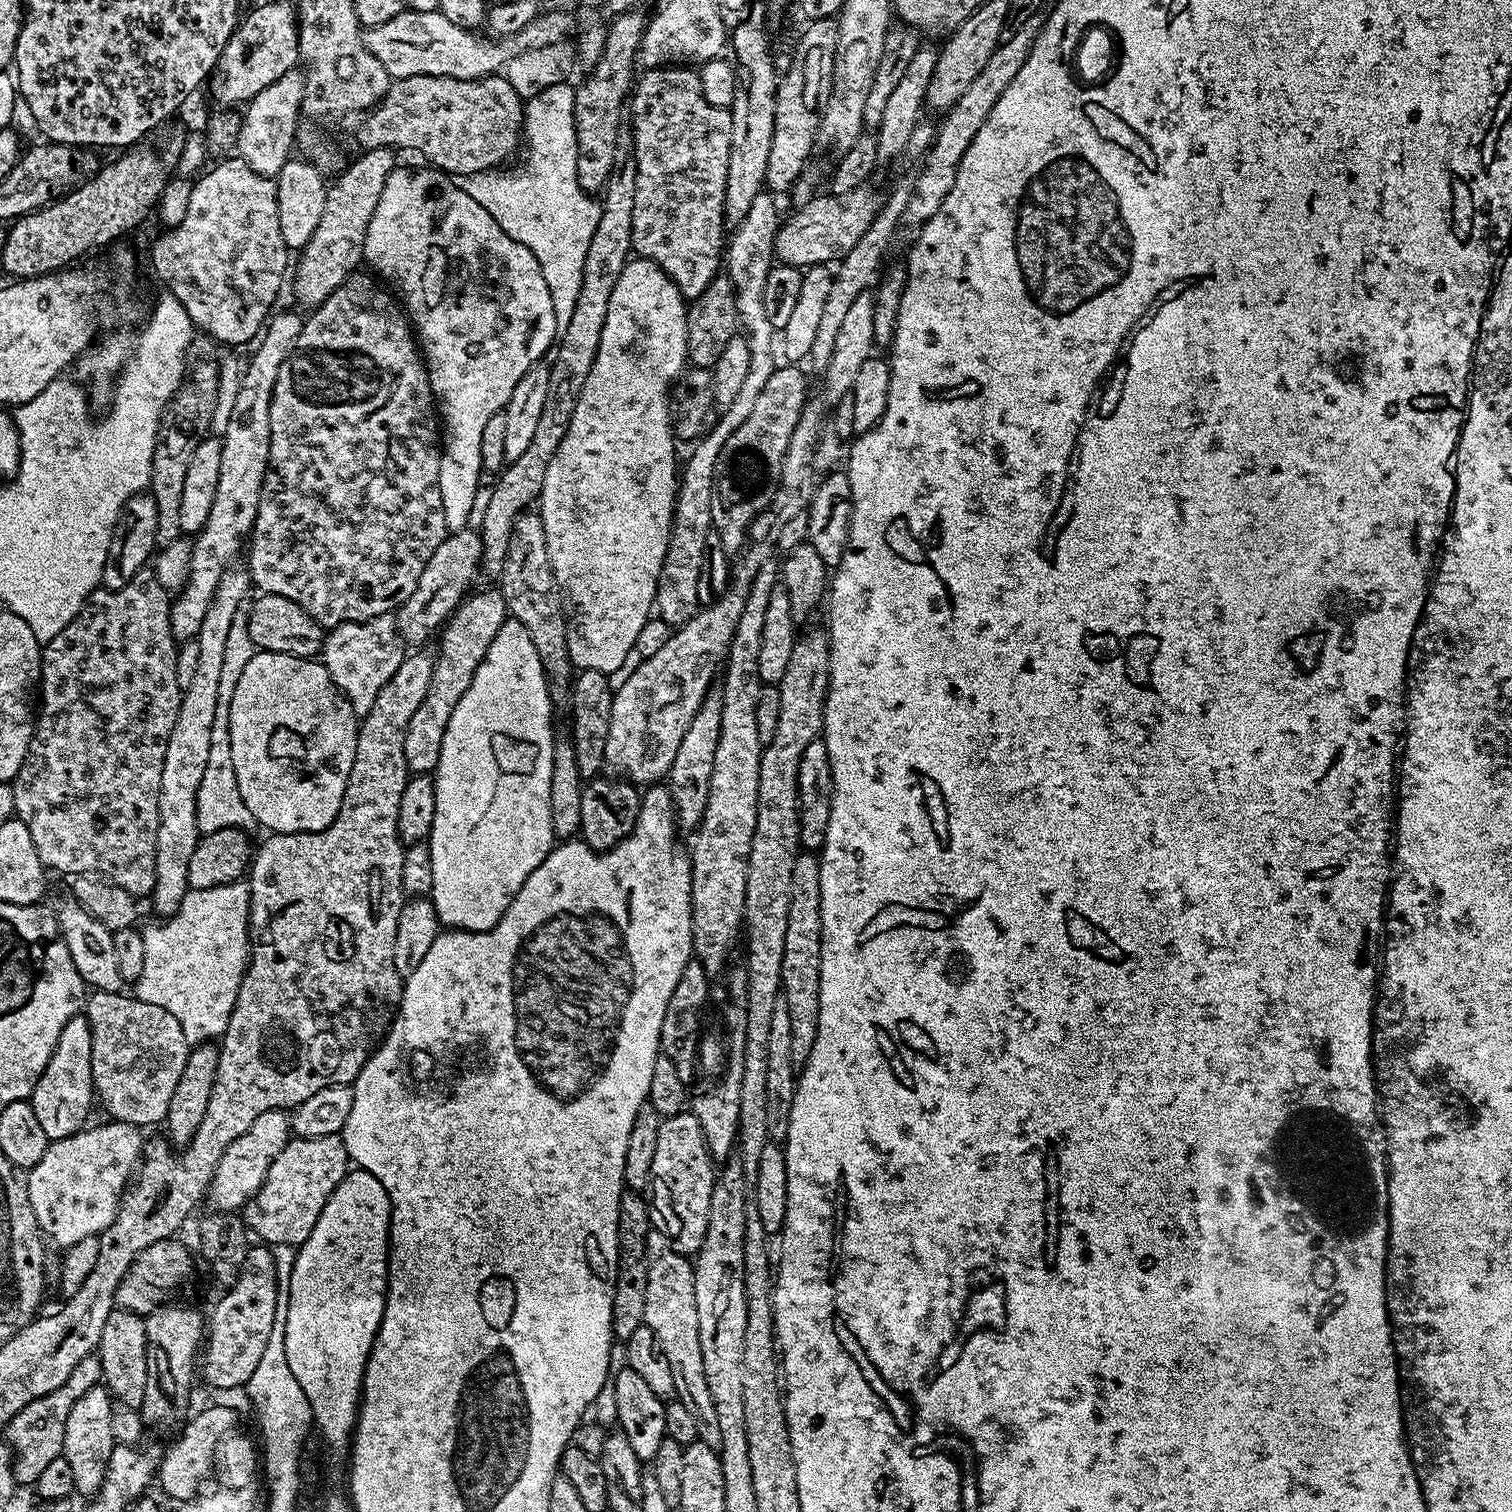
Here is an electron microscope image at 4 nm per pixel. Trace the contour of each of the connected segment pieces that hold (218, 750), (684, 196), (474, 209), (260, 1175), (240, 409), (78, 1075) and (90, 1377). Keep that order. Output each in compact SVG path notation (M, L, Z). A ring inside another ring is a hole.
M241 614L234 618L234 626L230 626L230 634L226 637L226 651L222 657L222 683L218 686L218 714L214 714L214 730L210 733L210 762L206 762L206 774L202 774L202 782L198 786L198 802L196 817L201 833L207 834L223 828L253 827L254 821L250 810L246 810L246 802L242 802L242 794L238 794L238 778L234 778L234 758L230 758L230 698L234 698L234 686L238 686L238 677L246 670L246 662L254 655L254 645L248 633L248 617Z
M665 66L663 68L644 68L635 77L630 93L630 120L632 116L632 149L636 155L636 177L634 178L634 222L632 223L632 251L641 260L649 260L658 265L678 286L685 301L691 302L710 286L710 282L722 268L722 257L726 252L726 225L724 223L724 203L726 202L726 166L730 163L730 122L729 109L710 106L702 94L699 71L688 66Z
M400 166L390 174L390 178L386 178L386 186L382 186L382 198L378 198L374 218L370 218L370 230L366 230L364 260L373 268L373 270L371 269L373 273L381 272L389 280L389 282L387 281L389 285L396 284L395 291L402 297L403 307L418 333L422 359L428 370L428 381L432 387L435 403L438 405L439 419L442 421L442 451L440 453L440 469L438 470L438 490L442 490L442 506L446 514L446 526L449 532L461 532L464 528L469 527L470 521L468 519L471 518L472 511L476 508L476 495L480 492L480 476L482 477L484 472L482 429L486 427L486 421L489 418L494 418L494 414L504 411L510 394L514 394L514 386L518 386L518 378L522 378L522 374L526 374L526 370L530 370L535 364L541 363L549 355L550 349L557 339L554 303L550 298L550 286L546 284L538 259L530 249L520 242L516 242L514 238L508 237L502 230L502 226L498 226L498 222L494 222L494 218L490 218L490 214L486 214L486 210L482 210L482 206L478 206L478 202L474 202L474 198L470 198L470 194L466 194L466 190L462 190L453 177L428 166L424 166L421 172Z
M277 1110L258 1114L250 1130L246 1130L242 1138L234 1138L234 1142L226 1148L226 1154L222 1154L208 1187L207 1203L212 1203L209 1205L217 1212L236 1212L243 1209L244 1205L258 1194L262 1182L266 1182L266 1174L274 1158L282 1154L289 1139L290 1116L287 1111Z
M278 312L265 323L255 345L257 348L253 350L248 364L246 360L243 365L234 410L230 410L230 422L226 422L226 430L220 440L222 463L214 506L210 509L210 518L206 518L206 526L195 537L190 574L182 591L172 600L170 626L178 642L196 639L198 630L202 630L202 618L206 618L206 610L210 610L218 582L222 582L222 574L237 563L236 555L239 552L241 555L246 538L252 535L270 462L270 402L274 382L278 382L278 370L282 370L282 362L290 358L305 322L305 317L296 312Z
M87 1015L72 1016L70 1022L62 1026L62 1034L58 1034L54 1054L50 1054L50 1062L34 1086L30 1103L39 1125L42 1126L43 1133L50 1142L70 1138L89 1123L88 1115L92 1112L92 1104L94 1108L94 1089L92 1086L92 1035Z
M93 1354L82 1358L78 1366L74 1366L74 1371L70 1373L70 1378L58 1386L58 1390L50 1390L50 1394L42 1394L42 1398L34 1398L30 1406L22 1406L10 1422L3 1425L3 1439L9 1448L12 1449L12 1473L17 1485L35 1485L38 1474L50 1466L50 1462L61 1459L64 1451L64 1439L66 1438L66 1418L70 1415L70 1410L74 1407L74 1402L86 1394L94 1385L101 1383L102 1366L99 1355Z

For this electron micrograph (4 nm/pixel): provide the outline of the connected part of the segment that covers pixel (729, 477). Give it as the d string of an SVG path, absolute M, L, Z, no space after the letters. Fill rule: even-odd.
M777 366L772 371L746 422L742 422L742 426L726 438L726 446L722 446L722 454L718 454L714 490L710 498L710 518L712 531L722 538L722 546L729 554L744 551L748 542L748 527L758 514L762 514L762 510L766 510L774 498L774 490L778 490L778 478L790 446L790 434L794 434L794 426L798 426L798 418L810 396L808 380L802 368Z

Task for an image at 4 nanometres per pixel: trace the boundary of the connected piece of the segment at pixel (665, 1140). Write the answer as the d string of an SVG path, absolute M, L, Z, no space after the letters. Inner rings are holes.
M691 1110L661 1119L650 1185L652 1226L667 1238L675 1252L686 1257L699 1252L706 1238L710 1194L718 1175L717 1169L712 1167L714 1161L708 1152L702 1126L698 1126L698 1118Z

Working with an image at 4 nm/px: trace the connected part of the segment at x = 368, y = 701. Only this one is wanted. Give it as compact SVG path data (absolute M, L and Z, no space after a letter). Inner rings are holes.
M387 612L369 620L339 624L331 629L324 637L322 662L332 681L352 703L357 717L362 718L370 706L374 706L382 686L394 678L394 672L402 666L405 655L406 645L396 625L396 617L392 612Z

